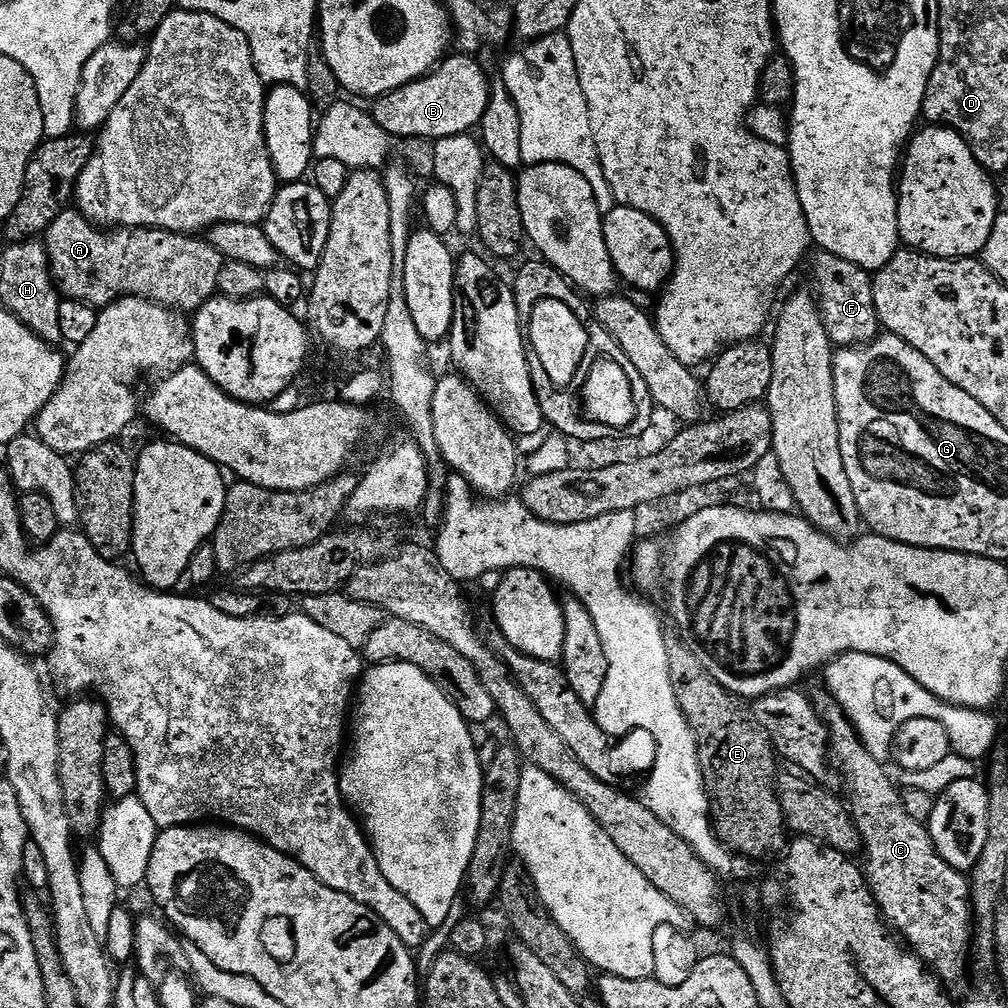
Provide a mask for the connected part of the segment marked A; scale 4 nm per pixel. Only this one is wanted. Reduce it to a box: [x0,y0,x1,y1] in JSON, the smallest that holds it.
[42,206,226,314]

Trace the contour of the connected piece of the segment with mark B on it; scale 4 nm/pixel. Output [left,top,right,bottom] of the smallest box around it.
[370,56,491,142]

